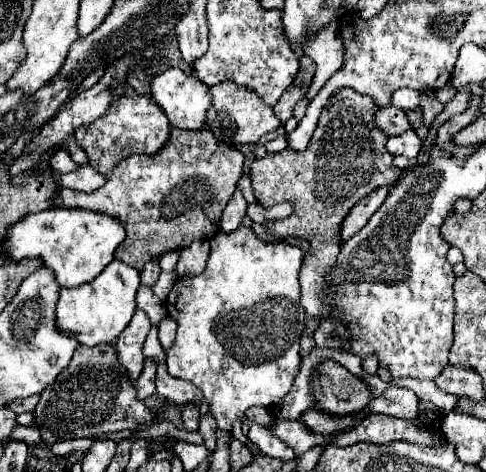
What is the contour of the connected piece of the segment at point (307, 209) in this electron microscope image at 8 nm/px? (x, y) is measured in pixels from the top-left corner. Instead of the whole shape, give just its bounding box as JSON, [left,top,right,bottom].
[251,89,401,317]

